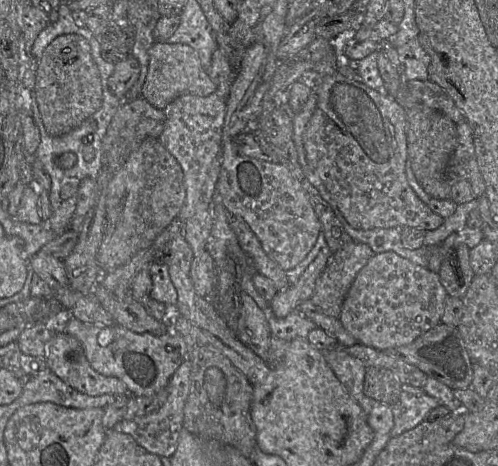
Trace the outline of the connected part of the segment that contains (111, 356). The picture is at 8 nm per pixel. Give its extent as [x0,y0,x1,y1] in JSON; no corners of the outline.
[63,316,188,396]

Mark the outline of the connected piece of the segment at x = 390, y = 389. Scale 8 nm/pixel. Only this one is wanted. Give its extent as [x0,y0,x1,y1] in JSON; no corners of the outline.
[364,366,402,406]

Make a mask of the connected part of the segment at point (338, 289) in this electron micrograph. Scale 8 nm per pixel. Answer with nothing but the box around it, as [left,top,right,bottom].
[311,241,374,318]

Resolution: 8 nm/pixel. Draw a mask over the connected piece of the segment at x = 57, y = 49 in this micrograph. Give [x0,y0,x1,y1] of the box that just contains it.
[34,33,102,136]

